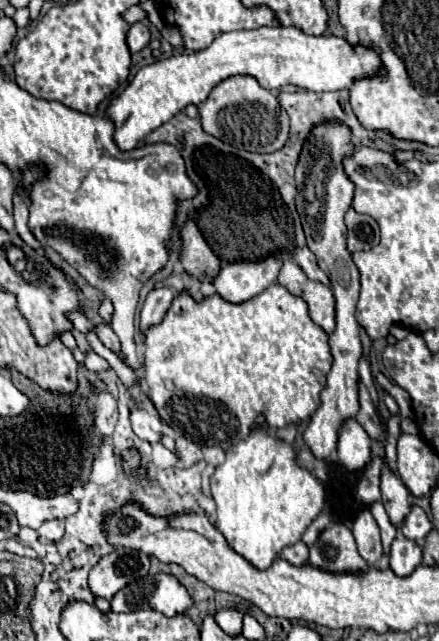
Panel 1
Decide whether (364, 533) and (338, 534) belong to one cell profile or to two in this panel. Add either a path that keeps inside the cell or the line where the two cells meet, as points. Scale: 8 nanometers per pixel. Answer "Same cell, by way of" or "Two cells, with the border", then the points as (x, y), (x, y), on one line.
Two cells, with the border (350, 526), (353, 531), (353, 536), (356, 540), (356, 545), (359, 554), (371, 566)

